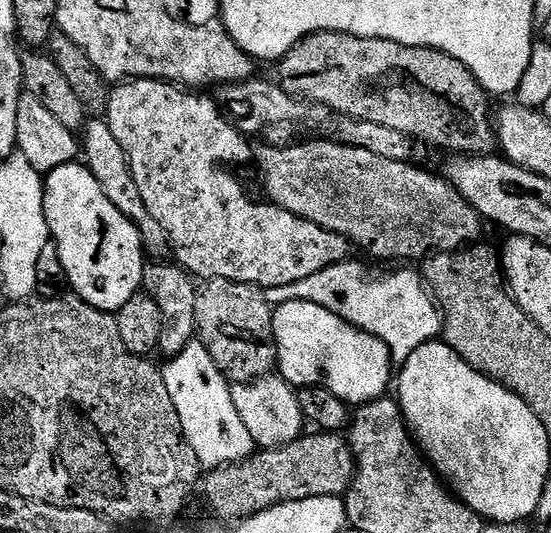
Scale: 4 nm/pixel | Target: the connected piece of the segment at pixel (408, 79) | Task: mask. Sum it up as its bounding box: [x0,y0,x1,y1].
[278,31,498,157]

